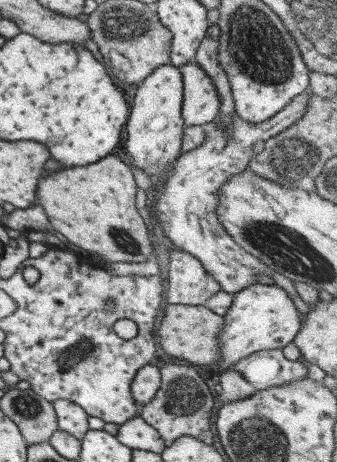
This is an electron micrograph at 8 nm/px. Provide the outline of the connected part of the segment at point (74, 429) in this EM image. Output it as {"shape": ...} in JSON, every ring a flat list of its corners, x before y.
{"shape":[[56,400,52,402,56,416,56,425,59,430,81,440,88,431,88,416,86,412,69,400]]}

